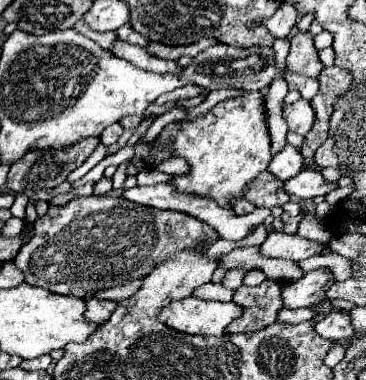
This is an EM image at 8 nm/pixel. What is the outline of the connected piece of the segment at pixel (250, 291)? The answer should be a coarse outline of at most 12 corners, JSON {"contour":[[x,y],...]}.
{"contour":[[241,285],[233,301],[243,315],[227,333],[259,331],[277,321],[281,287]]}

